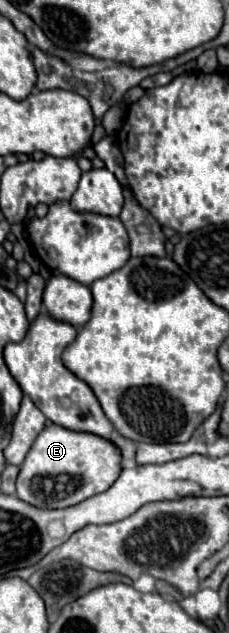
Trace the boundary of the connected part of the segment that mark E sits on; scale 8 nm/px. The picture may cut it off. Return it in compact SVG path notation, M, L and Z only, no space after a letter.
M49 424L33 442L17 478L17 496L37 508L67 508L95 494L101 494L121 474L121 450L111 440L89 436L89 432L69 432L59 424Z

